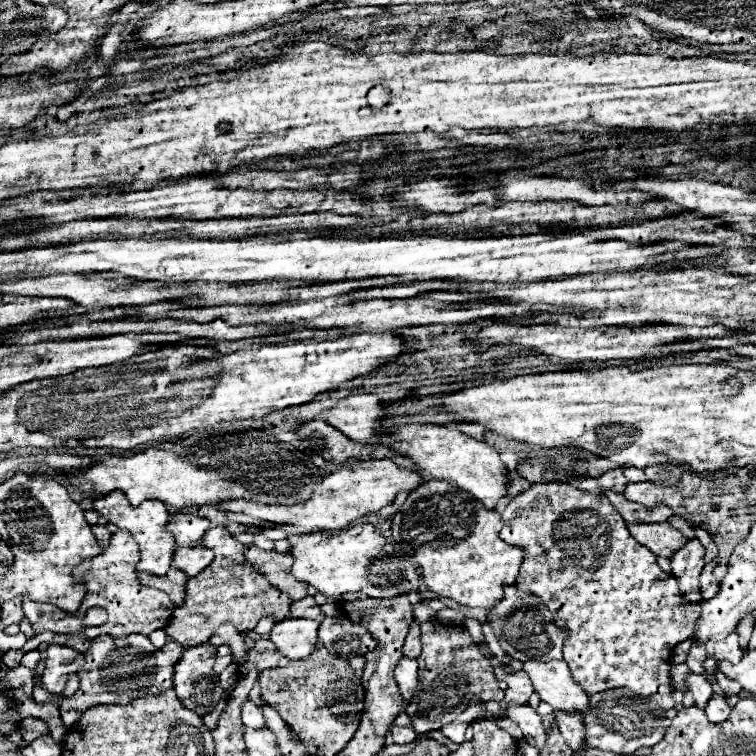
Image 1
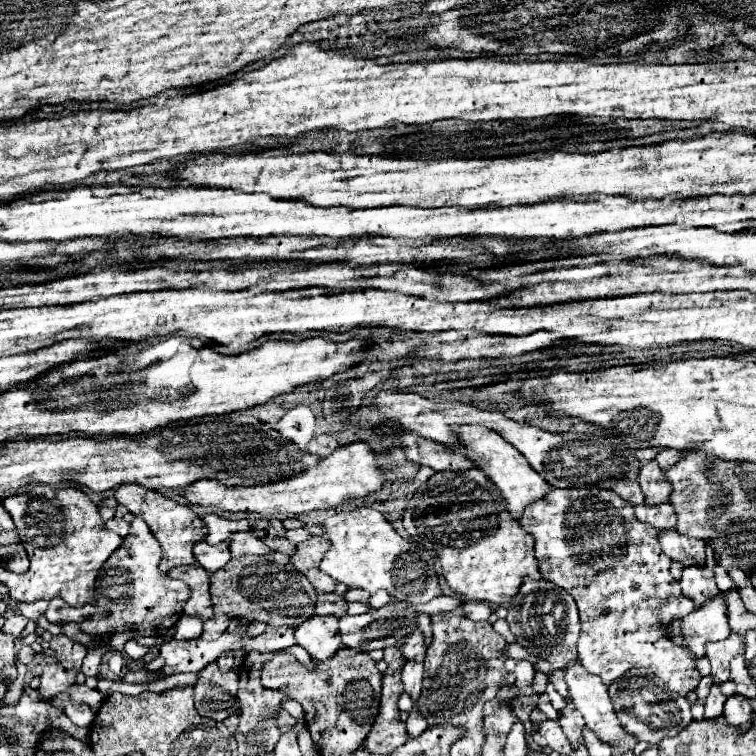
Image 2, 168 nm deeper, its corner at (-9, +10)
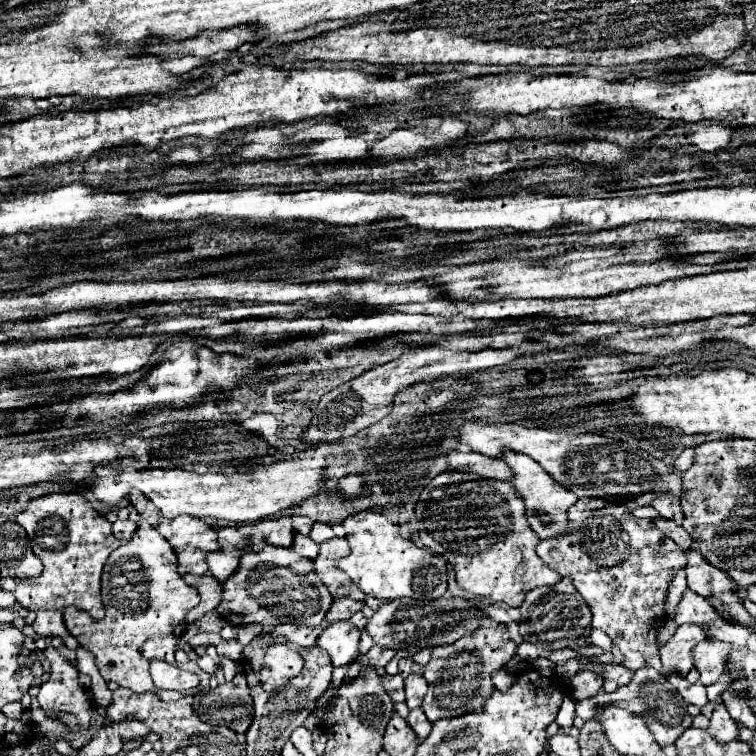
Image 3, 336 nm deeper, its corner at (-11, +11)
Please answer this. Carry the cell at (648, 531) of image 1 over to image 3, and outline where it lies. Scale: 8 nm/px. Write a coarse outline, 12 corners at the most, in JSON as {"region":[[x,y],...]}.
{"region":[[685,549],[687,583],[723,617],[755,623],[737,584],[707,563]]}

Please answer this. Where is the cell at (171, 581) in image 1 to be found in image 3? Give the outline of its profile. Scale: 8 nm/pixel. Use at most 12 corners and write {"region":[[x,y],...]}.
{"region":[[183,575],[201,595],[201,603],[185,617],[185,623],[199,621],[217,609],[221,583],[211,575]]}

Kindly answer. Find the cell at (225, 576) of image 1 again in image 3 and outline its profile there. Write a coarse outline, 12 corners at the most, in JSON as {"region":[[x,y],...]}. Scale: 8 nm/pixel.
{"region":[[267,545],[223,581],[223,617],[317,627],[333,595],[311,559]]}

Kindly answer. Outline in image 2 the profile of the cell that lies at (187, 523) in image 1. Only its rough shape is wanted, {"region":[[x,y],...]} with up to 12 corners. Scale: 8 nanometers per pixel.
{"region":[[209,514],[203,518],[211,544],[235,532],[251,532],[249,520],[225,520]]}

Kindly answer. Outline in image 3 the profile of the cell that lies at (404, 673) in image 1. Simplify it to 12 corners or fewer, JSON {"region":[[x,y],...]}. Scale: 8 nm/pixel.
{"region":[[411,673],[405,679],[407,707],[421,707],[427,693],[423,675]]}

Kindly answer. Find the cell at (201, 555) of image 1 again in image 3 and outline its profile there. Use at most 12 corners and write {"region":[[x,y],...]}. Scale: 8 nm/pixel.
{"region":[[241,549],[207,553],[209,573],[223,583],[235,573]]}

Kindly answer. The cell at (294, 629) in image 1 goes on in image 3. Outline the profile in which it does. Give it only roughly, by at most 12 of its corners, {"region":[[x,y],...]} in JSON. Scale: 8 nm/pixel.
{"region":[[351,621],[331,623],[317,645],[333,667],[359,655],[359,631]]}

